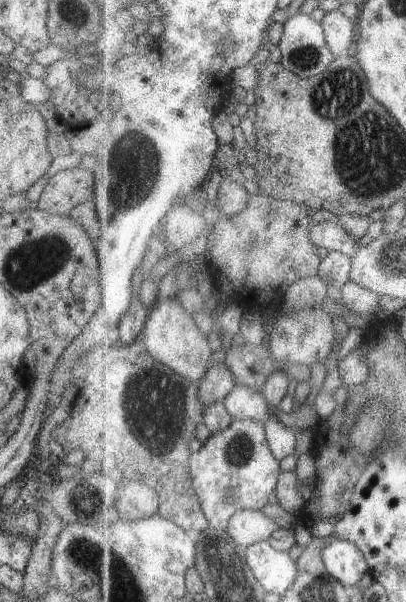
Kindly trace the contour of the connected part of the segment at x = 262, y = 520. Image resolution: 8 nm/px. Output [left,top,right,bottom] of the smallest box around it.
[228,509,281,548]

